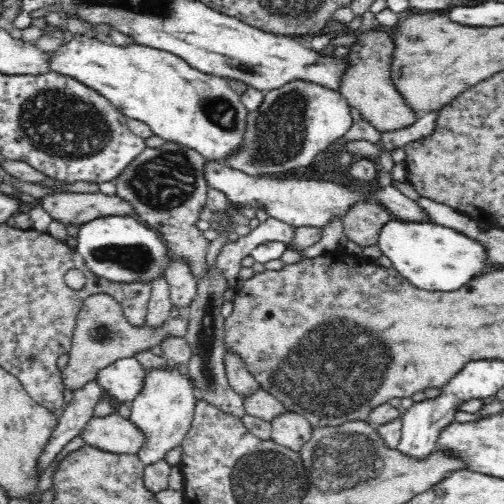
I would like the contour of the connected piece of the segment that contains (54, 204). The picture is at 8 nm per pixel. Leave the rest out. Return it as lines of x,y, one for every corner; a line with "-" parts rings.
99,191
94,194
57,193
45,196
41,207
52,220
59,221
65,228
69,224
80,228
98,217
134,216
134,209
128,201

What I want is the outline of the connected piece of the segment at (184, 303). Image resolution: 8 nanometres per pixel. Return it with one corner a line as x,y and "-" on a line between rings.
172,261
165,272
165,279
168,283
168,298
179,312
186,313
186,308
196,296
196,279
186,267
186,263

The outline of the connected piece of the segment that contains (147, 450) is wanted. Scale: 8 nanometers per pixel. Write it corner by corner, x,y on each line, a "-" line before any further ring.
169,363
164,364
162,368
146,369
142,391
129,402
130,419
146,437
145,445
137,452
145,465
165,460
165,453
184,440
190,430
198,400
185,366

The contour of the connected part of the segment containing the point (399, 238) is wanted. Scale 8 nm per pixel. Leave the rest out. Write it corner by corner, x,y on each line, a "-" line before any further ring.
390,219
381,230
378,246
399,274
416,288
430,292
450,292
468,284
492,268
488,249
482,243
445,226
432,222

